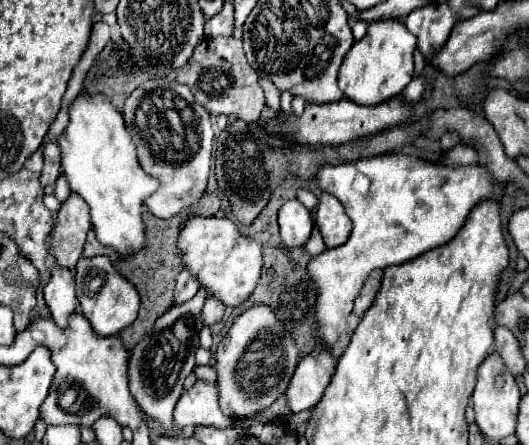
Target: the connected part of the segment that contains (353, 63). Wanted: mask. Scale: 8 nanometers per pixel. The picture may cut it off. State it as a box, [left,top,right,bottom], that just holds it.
[339,19,417,105]

